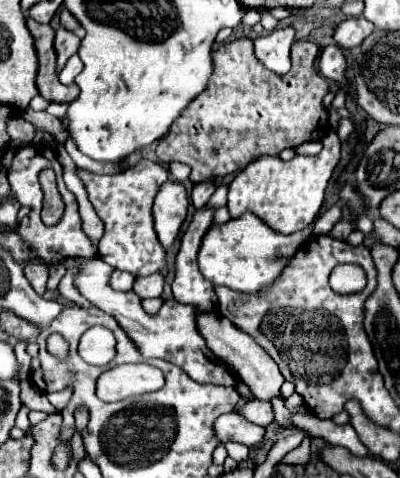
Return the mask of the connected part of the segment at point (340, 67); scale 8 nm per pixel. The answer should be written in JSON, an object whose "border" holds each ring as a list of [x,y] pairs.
{"border":[[[329,45],[321,51],[319,71],[323,77],[333,79],[337,83],[345,83],[345,69],[347,69],[347,59],[339,45]]]}

